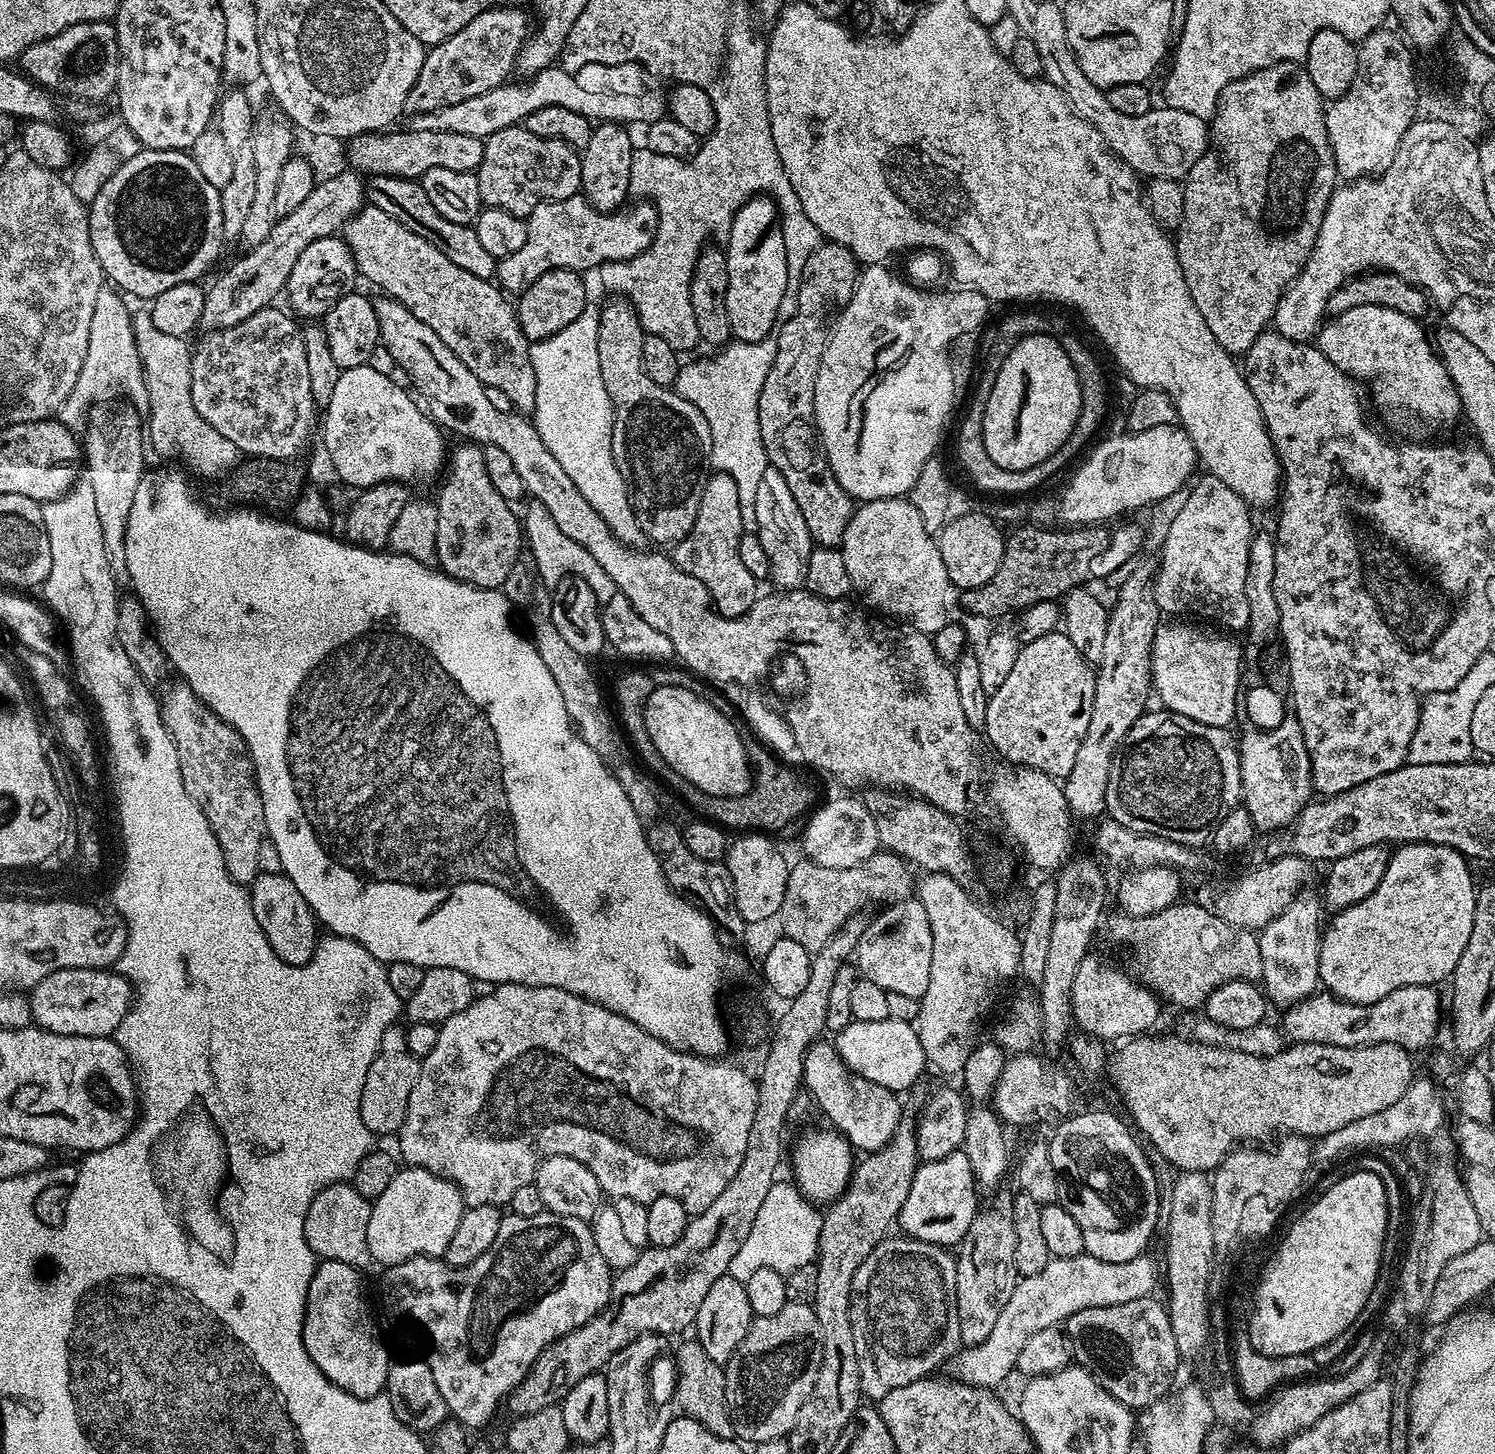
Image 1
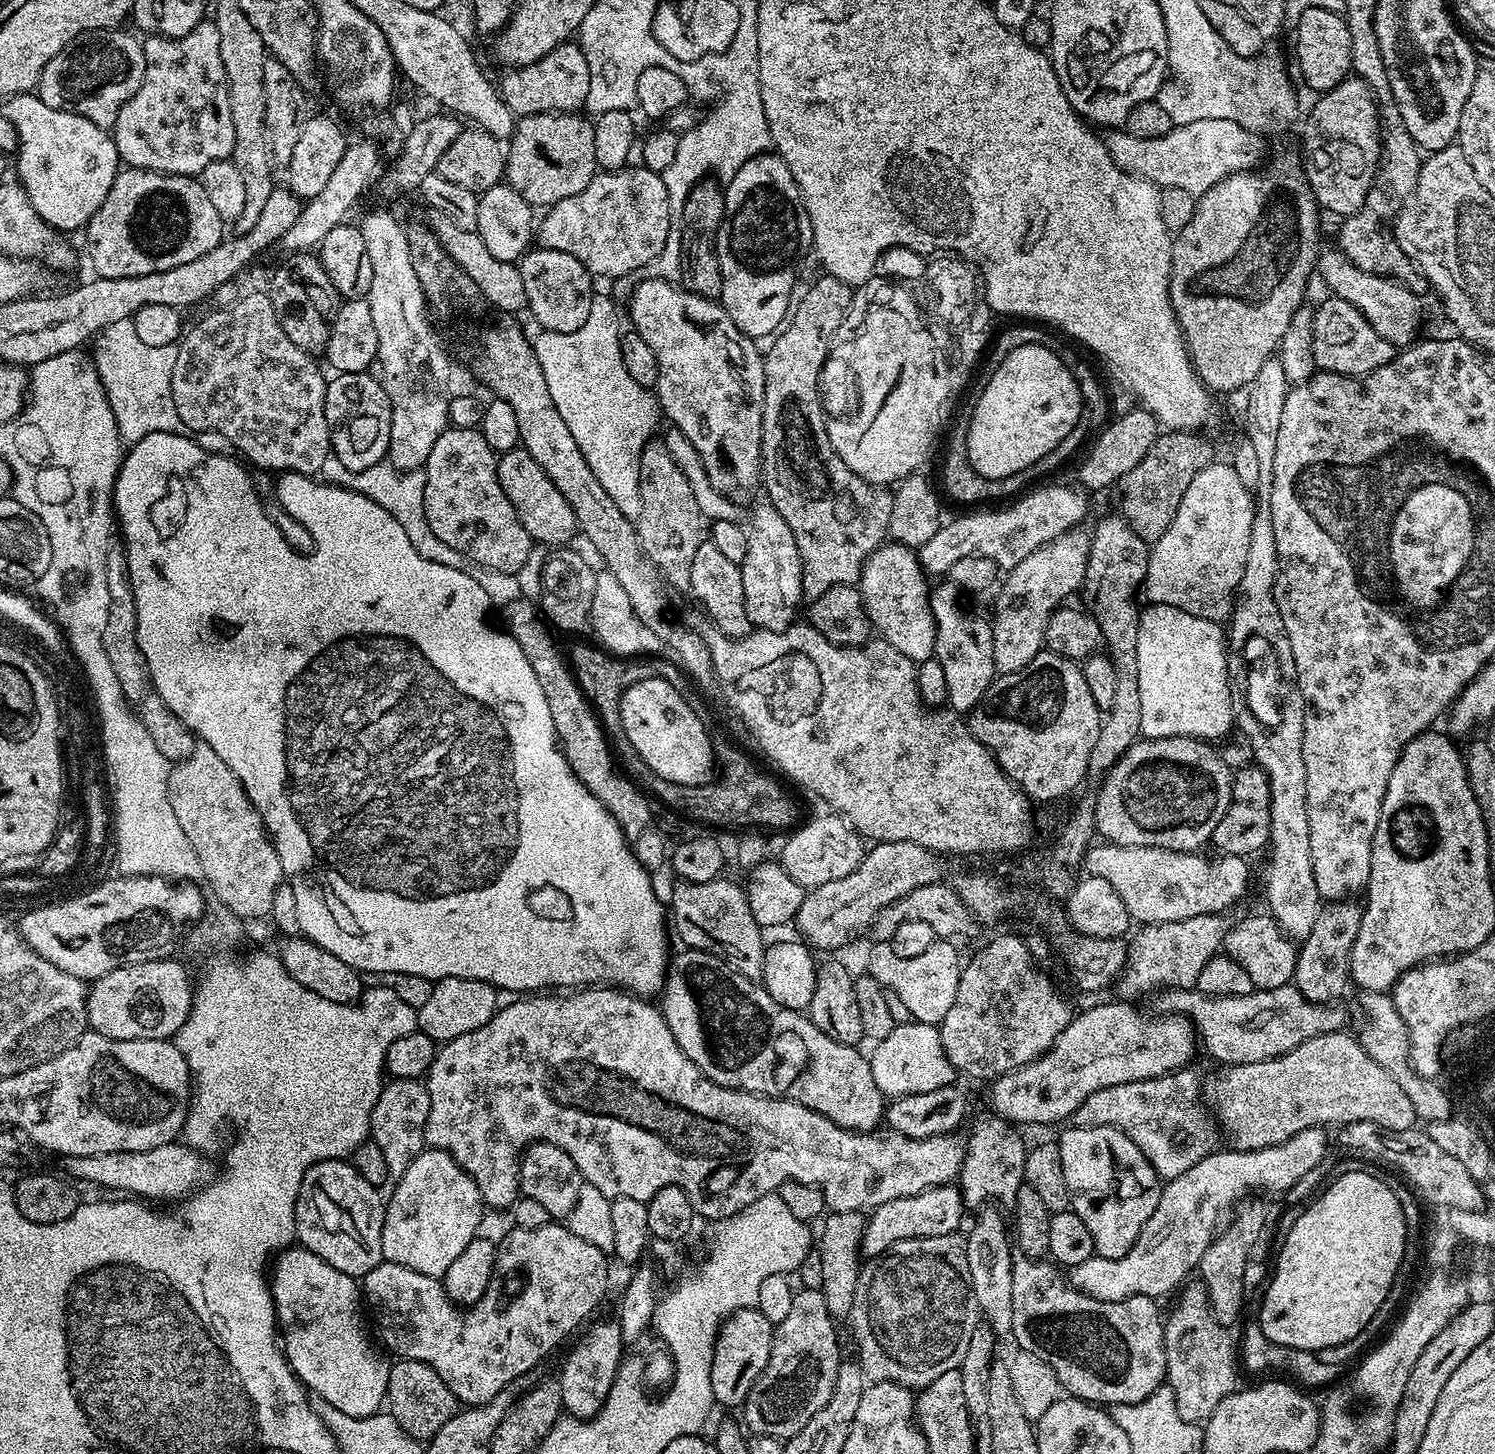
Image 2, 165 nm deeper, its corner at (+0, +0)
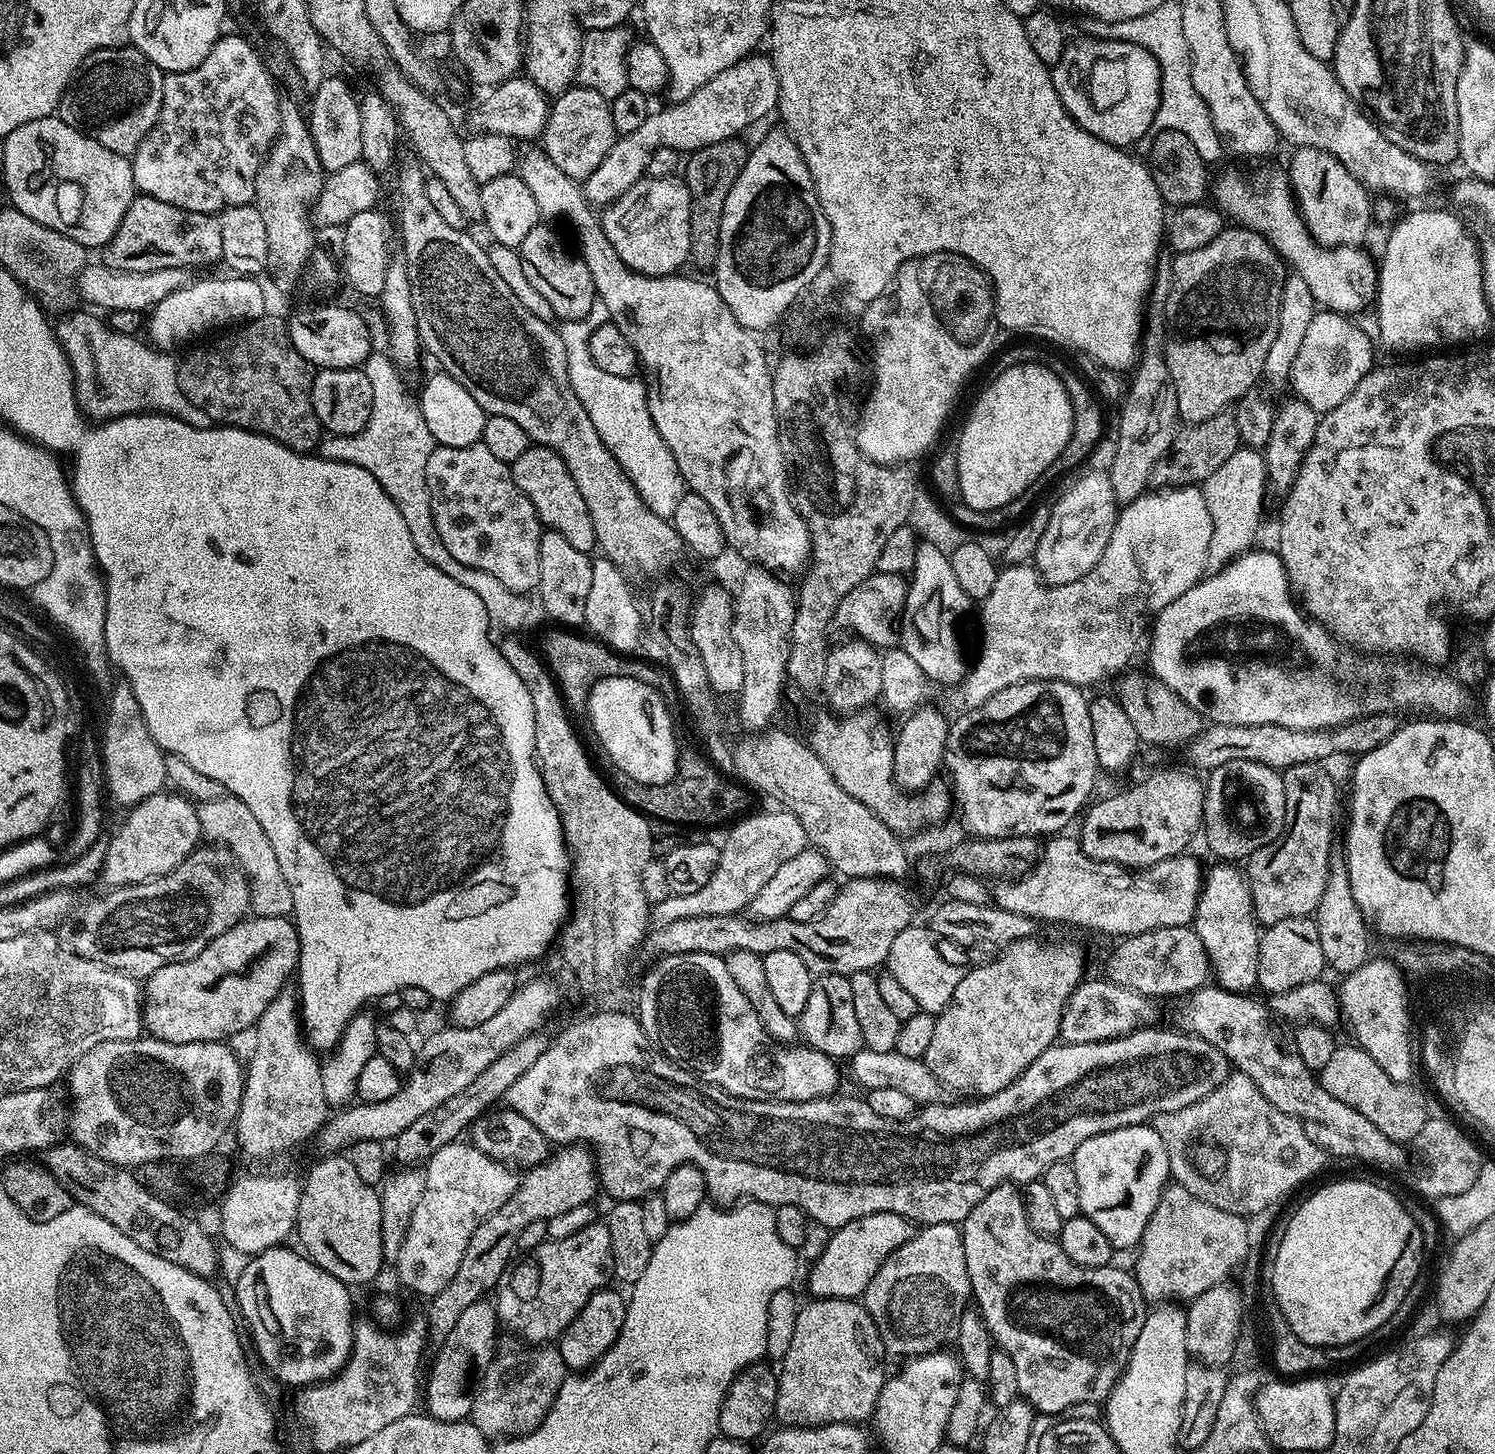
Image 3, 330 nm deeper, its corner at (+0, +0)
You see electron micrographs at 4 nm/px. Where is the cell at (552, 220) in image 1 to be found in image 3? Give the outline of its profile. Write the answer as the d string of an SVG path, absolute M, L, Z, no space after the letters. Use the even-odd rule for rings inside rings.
M675 175L654 178L648 176L634 180L630 190L622 194L613 204L607 205L600 216L600 226L606 238L610 238L610 246L622 258L627 268L641 272L644 276L670 276L681 271L680 268L690 260L690 202L692 195L683 179Z

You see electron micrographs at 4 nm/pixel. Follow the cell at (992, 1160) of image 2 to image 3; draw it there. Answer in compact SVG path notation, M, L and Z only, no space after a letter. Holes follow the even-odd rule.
M1015 1184L991 1188L970 1210L962 1225L966 1270L972 1283L971 1299L986 1322L992 1343L1006 1353L1018 1370L1020 1396L1037 1413L1059 1417L1082 1402L1100 1404L1108 1399L1126 1362L1149 1309L1135 1275L1117 1266L1095 1268L1070 1262L1055 1239L1040 1236L1026 1222L1021 1189Z

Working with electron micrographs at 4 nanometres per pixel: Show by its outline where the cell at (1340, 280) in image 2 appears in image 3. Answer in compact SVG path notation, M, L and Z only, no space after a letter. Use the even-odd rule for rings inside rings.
M1287 171L1272 172L1257 184L1251 184L1240 172L1224 172L1217 180L1215 177L1214 196L1215 192L1215 207L1239 227L1251 228L1264 236L1283 263L1300 276L1306 286L1310 286L1310 293L1321 309L1341 314L1360 314L1375 301L1377 261L1360 246L1326 248L1323 244L1317 244L1300 217Z

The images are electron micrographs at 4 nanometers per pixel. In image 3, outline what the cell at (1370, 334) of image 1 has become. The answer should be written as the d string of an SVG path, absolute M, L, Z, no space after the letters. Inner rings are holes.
M1317 311L1294 360L1290 388L1318 414L1334 410L1334 406L1346 402L1350 390L1372 371L1372 346L1374 340L1361 330L1355 319L1339 312Z

